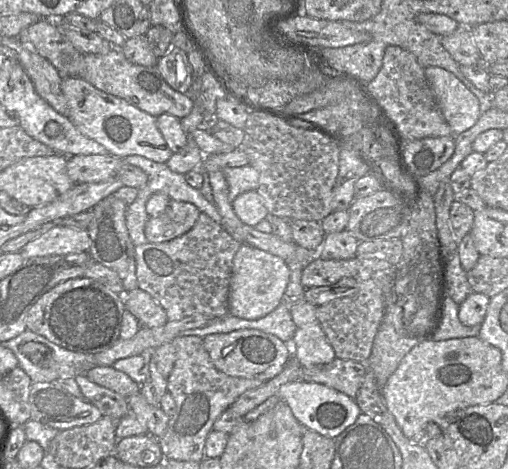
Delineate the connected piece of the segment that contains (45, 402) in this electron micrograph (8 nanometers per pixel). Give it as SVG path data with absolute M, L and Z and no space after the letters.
M57 380L32 383L29 402L31 419L57 430L90 425L102 417L98 408L66 392Z

